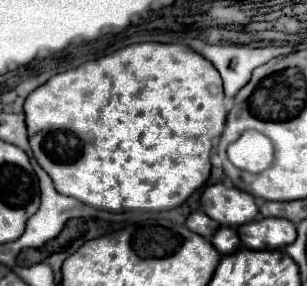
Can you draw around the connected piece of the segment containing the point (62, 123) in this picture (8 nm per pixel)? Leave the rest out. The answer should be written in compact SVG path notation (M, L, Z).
M138 43L138 45L128 45L124 49L118 49L110 55L104 55L100 59L82 63L76 69L58 73L50 77L30 99L24 103L24 113L26 113L26 123L28 123L28 139L30 139L30 149L34 153L34 159L38 165L52 177L56 191L60 195L76 197L78 201L104 209L104 211L114 211L114 213L124 213L124 211L166 211L182 205L196 189L200 189L208 177L210 177L210 151L214 147L216 137L222 135L224 123L226 123L226 107L224 107L224 91L222 91L222 79L218 71L212 67L208 59L198 55L196 51L190 51L186 45L176 45L176 43Z

